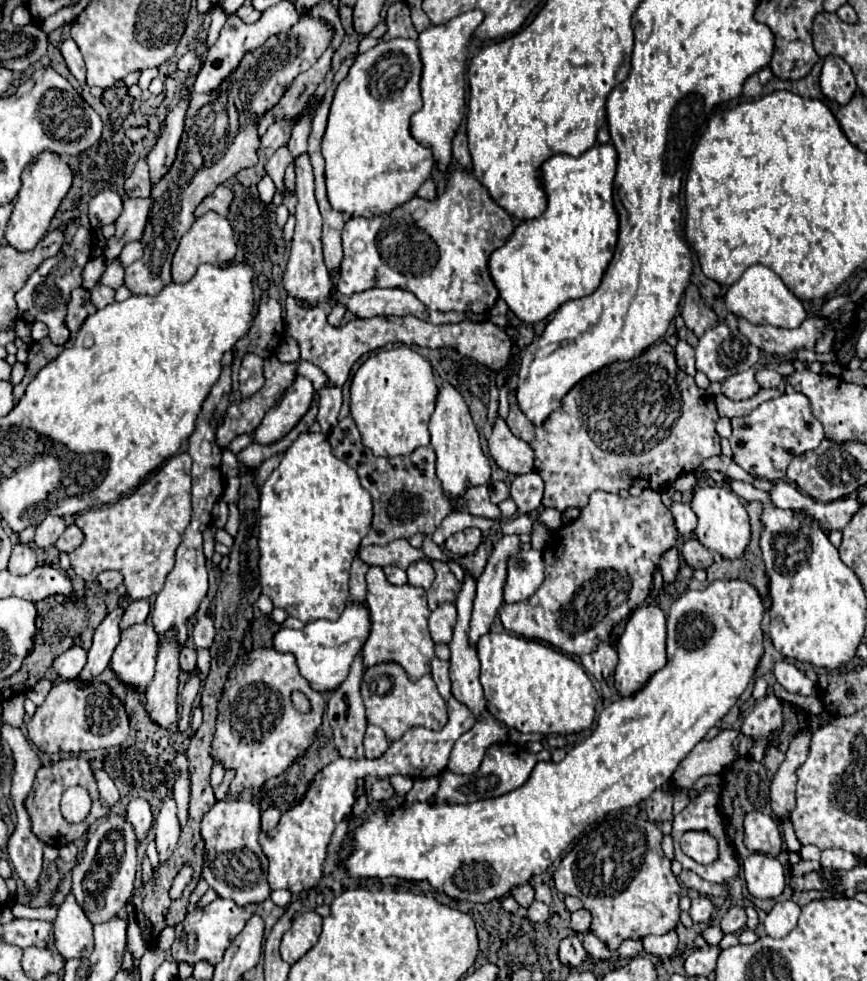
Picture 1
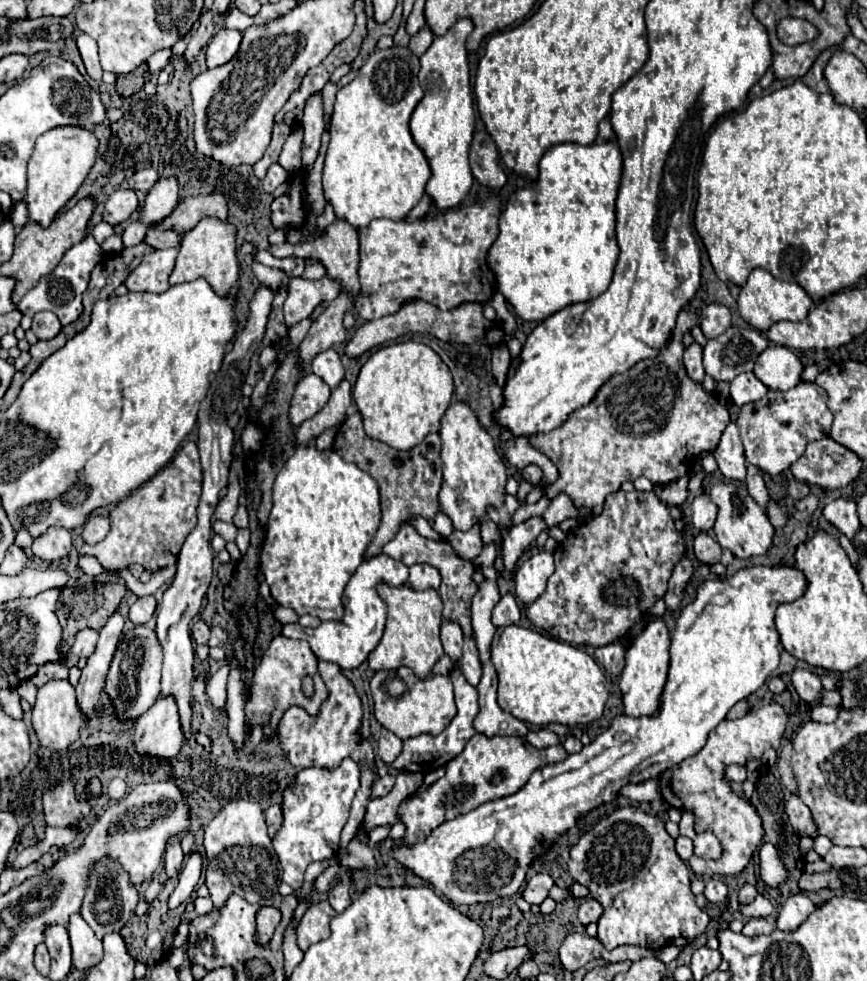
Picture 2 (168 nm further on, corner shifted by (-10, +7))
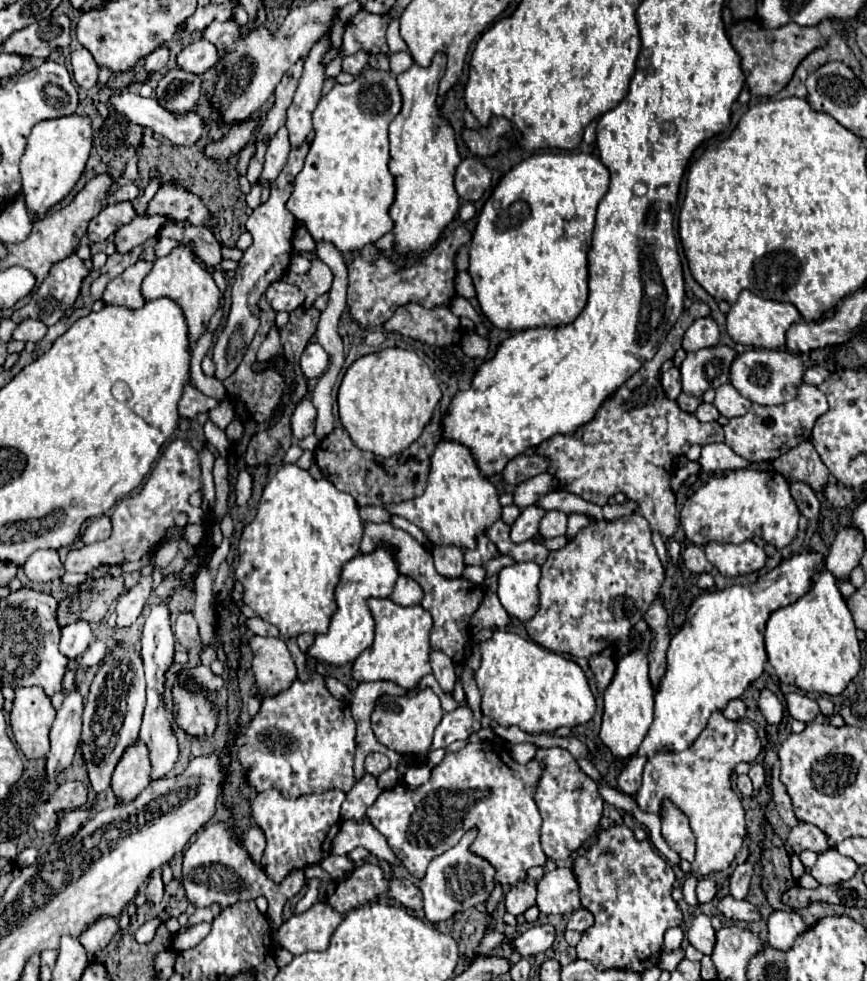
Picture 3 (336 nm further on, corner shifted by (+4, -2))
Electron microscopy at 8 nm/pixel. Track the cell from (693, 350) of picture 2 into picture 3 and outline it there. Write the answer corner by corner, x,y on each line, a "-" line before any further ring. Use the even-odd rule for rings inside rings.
671,368
667,370
663,376
661,376
661,386
667,394
667,398
677,398
681,394
681,376
679,376
679,370
677,368

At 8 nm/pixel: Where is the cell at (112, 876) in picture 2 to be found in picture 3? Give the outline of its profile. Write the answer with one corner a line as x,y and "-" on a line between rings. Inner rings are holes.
115,918
97,920
91,928
87,928
79,936
83,948
87,950
87,956
93,960
97,954
101,954
101,950
111,942
111,938
115,936
117,930
119,930
119,926
117,926
117,920

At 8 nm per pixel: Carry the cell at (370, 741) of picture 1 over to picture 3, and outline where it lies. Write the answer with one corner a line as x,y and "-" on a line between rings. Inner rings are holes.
375,752
375,754
369,754
367,758
365,758
365,772
367,774
371,774
371,776
379,776
381,772
385,772
389,768
389,758
385,756
385,754
379,754
379,752

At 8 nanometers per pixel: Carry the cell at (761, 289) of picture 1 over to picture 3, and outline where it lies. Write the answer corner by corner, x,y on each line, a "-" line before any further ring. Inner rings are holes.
745,290
745,292
741,292
739,300
731,306
731,310
727,314
727,332
737,344
777,350
777,348
785,348
785,332
789,330
791,324
795,324
799,320
801,320
801,314
793,304
763,300

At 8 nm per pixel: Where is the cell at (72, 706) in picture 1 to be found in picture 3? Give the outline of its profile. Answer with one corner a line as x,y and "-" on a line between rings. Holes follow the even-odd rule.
15,688
11,708
11,732
21,752
31,758
43,758
49,752
49,728
55,718
49,696
39,688

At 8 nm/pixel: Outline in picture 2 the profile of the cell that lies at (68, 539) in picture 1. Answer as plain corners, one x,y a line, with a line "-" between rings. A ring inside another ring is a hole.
89,515
81,531
81,537
85,543
93,545
93,543
99,543
107,533
109,533
109,517
107,515

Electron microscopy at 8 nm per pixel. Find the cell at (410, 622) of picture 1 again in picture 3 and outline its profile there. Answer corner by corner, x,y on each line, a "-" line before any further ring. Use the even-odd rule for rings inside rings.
369,598
367,604
375,618
375,640
353,662
353,680
355,682
389,680
389,682
399,684
405,690
415,688
417,682
425,674
431,672
431,664
429,664
429,652
431,652
429,632
433,628
431,614
427,610
423,610
421,606
401,608
399,604
391,602
389,598
385,598
385,600
-
405,642
407,642
407,646
405,646

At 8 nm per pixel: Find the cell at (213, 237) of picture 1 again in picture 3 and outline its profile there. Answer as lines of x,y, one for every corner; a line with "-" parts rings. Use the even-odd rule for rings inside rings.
181,244
169,256
157,258
153,262
151,272
143,278
141,294
143,294
145,302
157,300
157,298
173,298
173,302
177,302
181,306
187,326
189,326
189,344
195,344
199,340
199,336
207,330
207,324
209,324
211,316
217,312
219,298
221,298
221,292
219,292
217,284
213,282
213,276
195,262
195,254
193,254
191,246
187,246
187,244

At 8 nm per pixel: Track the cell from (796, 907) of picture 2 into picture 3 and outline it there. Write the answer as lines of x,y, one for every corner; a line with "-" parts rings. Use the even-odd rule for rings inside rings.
775,910
769,916
769,946
777,950
789,950
799,934
803,934
807,926
803,924
797,912

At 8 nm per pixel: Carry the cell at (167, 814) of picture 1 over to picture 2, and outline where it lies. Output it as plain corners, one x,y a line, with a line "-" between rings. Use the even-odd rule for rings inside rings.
169,843
167,849
165,849
165,869
167,869
167,875
169,877
175,877
183,865
183,849
179,843

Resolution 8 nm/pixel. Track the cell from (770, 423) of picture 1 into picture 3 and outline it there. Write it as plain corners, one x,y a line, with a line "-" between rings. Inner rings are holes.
803,384
799,388
799,394
795,400
785,402
781,406
759,406
753,404
751,410
745,416
731,418
729,424
725,426
725,444
745,456
751,462
763,462
763,460
775,460
793,446
797,446
803,440
811,438
811,430
815,420
829,410
825,394
813,386
813,384

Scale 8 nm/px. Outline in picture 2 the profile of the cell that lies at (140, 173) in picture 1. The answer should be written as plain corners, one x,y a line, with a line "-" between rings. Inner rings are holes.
155,169
137,171
137,173
129,179
129,187
135,189
135,191
141,191
141,193
147,193
155,183
157,183
157,171
155,171

